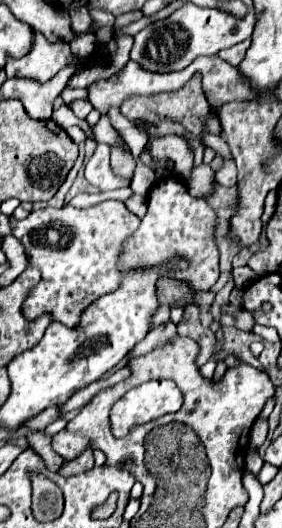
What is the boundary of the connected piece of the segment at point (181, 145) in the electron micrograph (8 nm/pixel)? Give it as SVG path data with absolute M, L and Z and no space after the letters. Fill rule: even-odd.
M166 136L166 138L154 140L150 144L150 152L154 154L154 158L174 160L174 174L182 182L190 182L192 152L190 152L186 140L182 140L182 136Z

